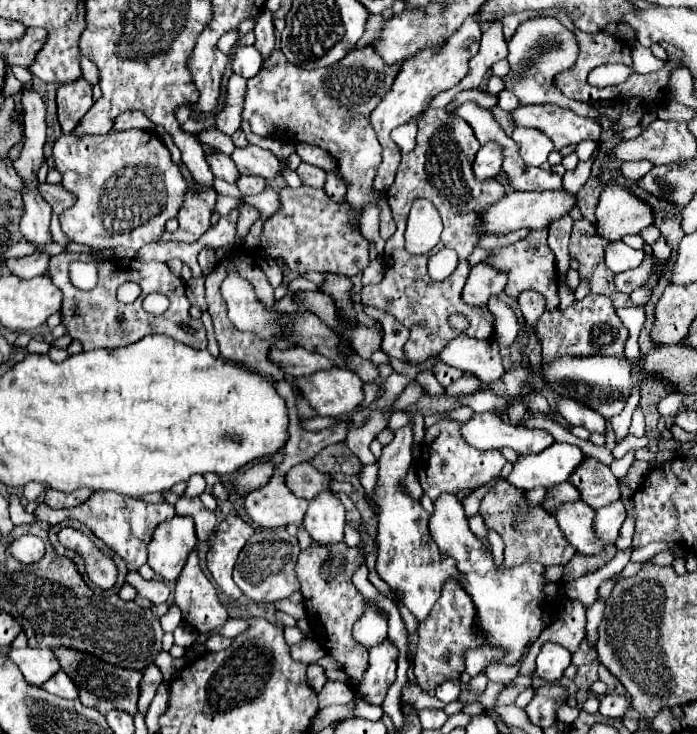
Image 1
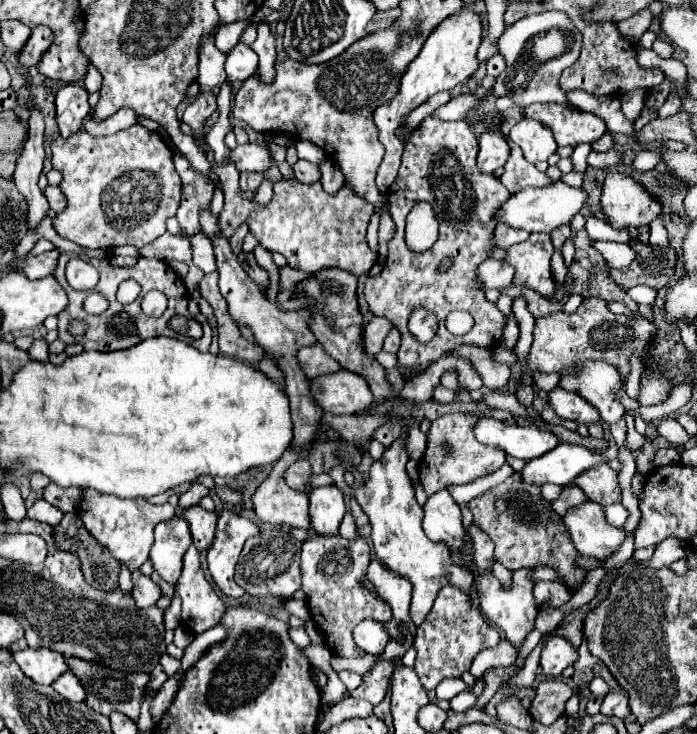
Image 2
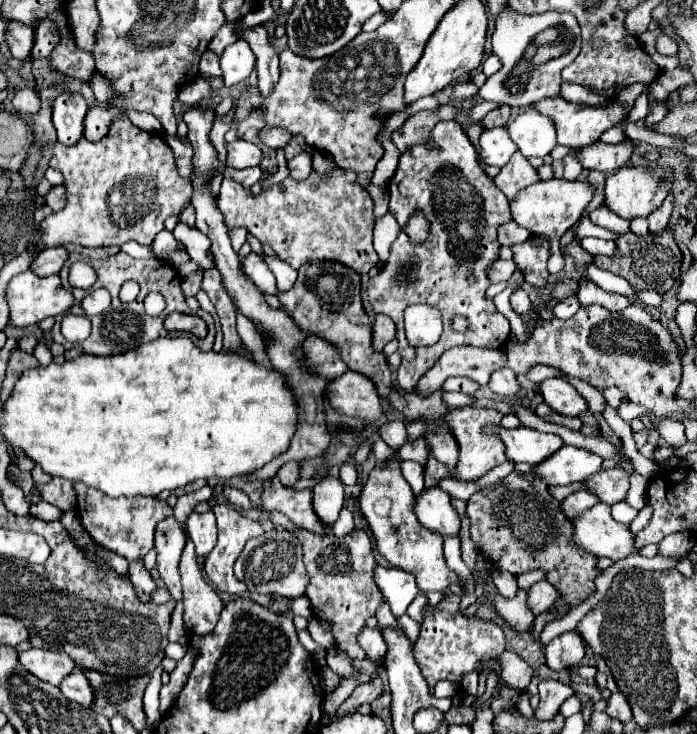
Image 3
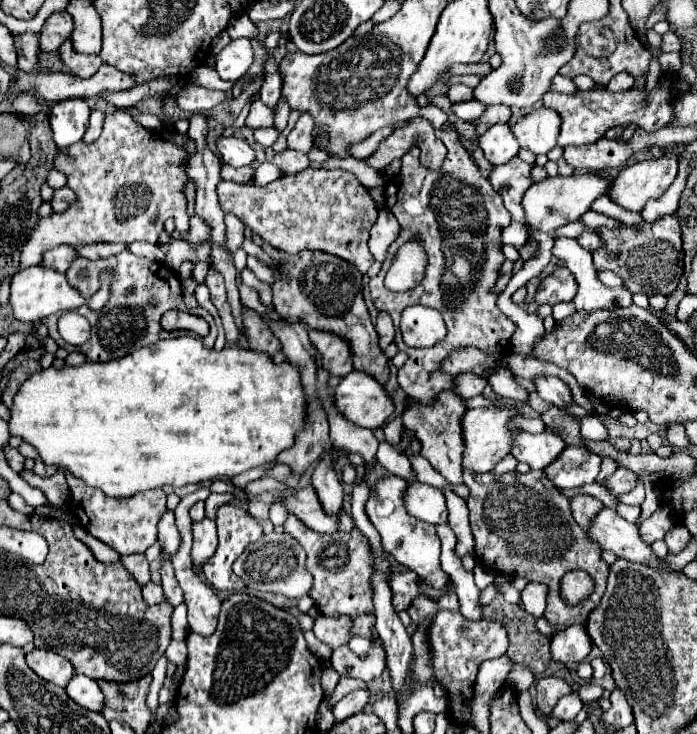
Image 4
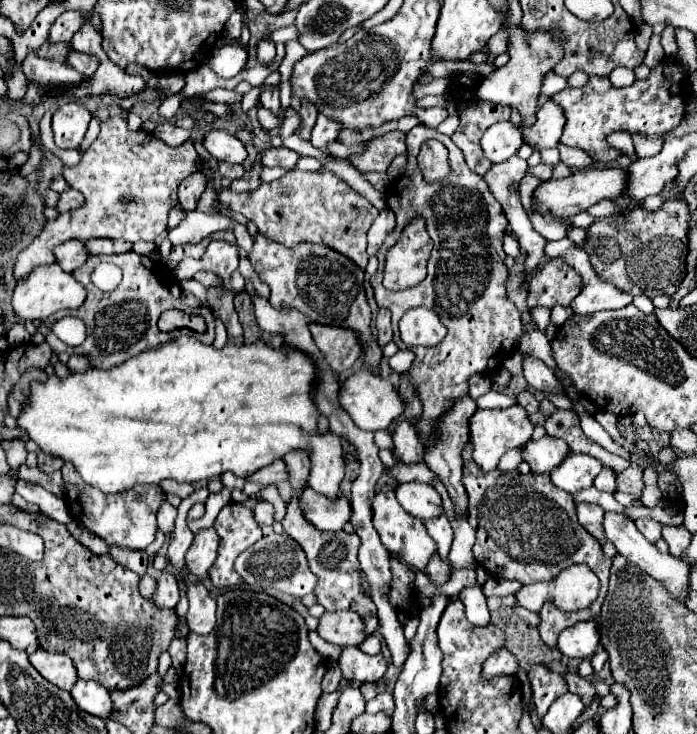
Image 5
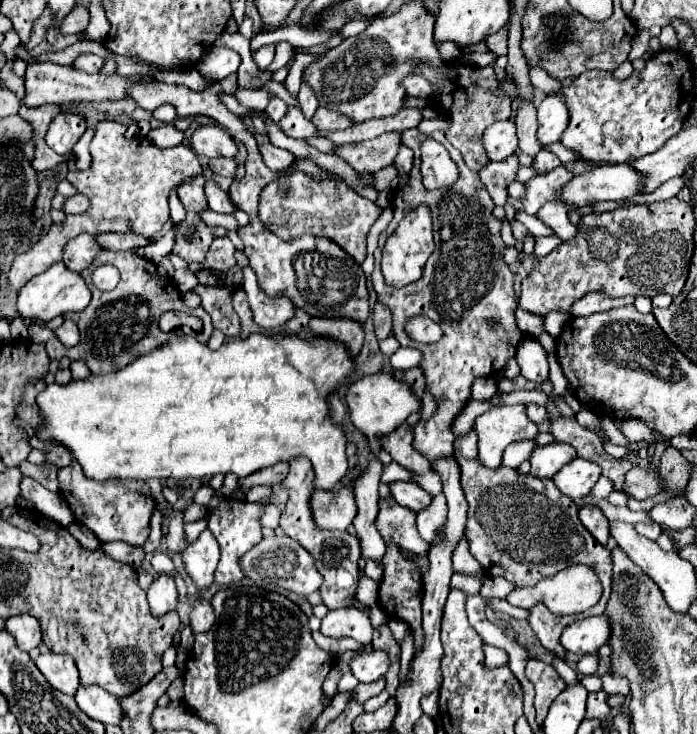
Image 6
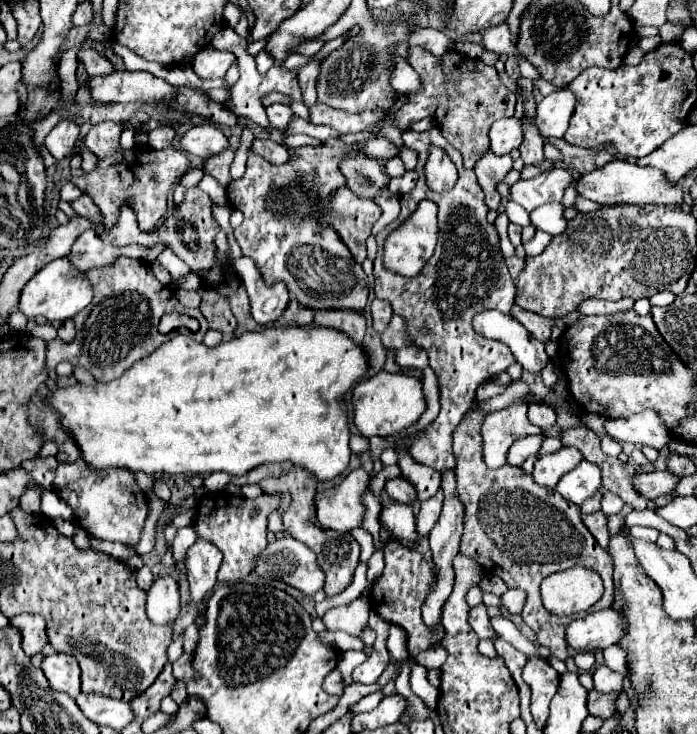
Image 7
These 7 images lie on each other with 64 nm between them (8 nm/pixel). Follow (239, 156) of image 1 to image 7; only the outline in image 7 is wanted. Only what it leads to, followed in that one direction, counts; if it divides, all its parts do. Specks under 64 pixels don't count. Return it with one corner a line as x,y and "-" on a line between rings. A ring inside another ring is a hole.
198,124
198,126
190,128
178,140
178,144
180,144
182,152
206,158
206,156
214,156
214,154
222,152
224,148
228,148
228,138
220,128
216,128
212,124

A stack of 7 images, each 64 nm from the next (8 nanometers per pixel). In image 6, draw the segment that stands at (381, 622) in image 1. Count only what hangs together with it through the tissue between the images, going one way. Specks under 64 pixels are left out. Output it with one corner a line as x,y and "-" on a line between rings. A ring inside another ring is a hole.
376,648
368,654
356,656
350,668
352,668
352,674
358,678
358,682
374,682
386,674
388,664
390,664
390,656
384,650

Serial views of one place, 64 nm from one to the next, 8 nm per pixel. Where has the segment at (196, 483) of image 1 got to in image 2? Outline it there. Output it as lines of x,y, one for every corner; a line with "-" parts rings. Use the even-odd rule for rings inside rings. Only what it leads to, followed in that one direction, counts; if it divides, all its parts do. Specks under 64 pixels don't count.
192,484
192,488
188,490
188,492
184,492
182,496
180,496
180,500
178,500
178,508
192,508
192,506
196,506
204,496
208,496
208,488
206,486
202,486
202,484

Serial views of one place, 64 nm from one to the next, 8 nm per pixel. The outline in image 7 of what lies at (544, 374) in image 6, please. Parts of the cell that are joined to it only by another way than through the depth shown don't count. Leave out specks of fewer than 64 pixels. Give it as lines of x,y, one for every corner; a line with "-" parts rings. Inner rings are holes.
500,310
478,312
472,320
472,328
476,334
480,334
484,338
508,344
516,362
522,364
522,368
532,374
540,374
540,370
544,368
544,364
548,360
544,344
540,340
536,340
510,314
504,314

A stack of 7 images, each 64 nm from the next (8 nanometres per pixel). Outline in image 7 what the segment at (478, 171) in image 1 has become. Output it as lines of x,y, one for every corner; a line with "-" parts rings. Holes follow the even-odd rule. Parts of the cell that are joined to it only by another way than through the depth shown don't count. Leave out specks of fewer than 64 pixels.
510,116
510,118
500,118
492,124
490,128
490,148
496,154
508,154
514,148
520,148
524,142
524,128
522,128
522,118

